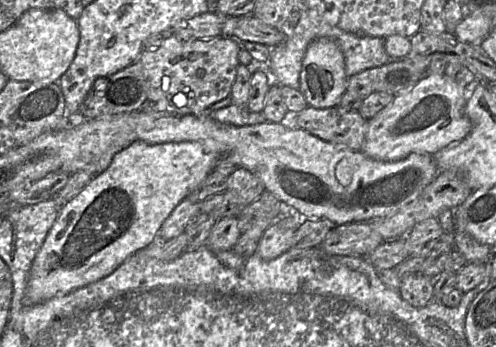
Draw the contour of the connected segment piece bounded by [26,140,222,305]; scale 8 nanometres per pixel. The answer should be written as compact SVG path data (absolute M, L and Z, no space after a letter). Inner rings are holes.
M136 140L115 154L109 167L65 203L43 245L35 256L26 301L40 304L94 283L115 271L129 257L153 244L173 210L213 171L222 156L207 151L194 141L149 144Z

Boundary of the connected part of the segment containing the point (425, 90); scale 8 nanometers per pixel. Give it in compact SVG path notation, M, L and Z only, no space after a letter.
M445 74L424 75L405 93L392 94L393 101L368 120L368 130L362 148L367 156L396 161L413 152L434 155L464 139L472 129L465 113L465 86Z

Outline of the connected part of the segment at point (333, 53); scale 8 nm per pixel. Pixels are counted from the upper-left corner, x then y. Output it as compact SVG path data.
M328 37L313 40L307 47L300 71L299 91L308 106L324 109L339 105L347 90L347 80L344 56L337 43Z

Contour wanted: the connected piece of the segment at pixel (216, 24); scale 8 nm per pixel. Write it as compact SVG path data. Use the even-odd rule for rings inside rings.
M210 10L192 19L182 21L169 34L182 41L221 37L226 17L228 16Z

